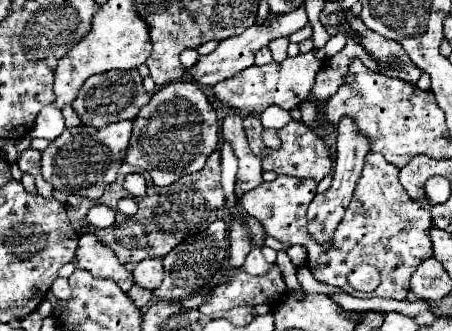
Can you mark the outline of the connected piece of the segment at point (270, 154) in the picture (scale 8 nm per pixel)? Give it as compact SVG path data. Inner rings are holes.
M249 115L243 119L243 127L249 139L249 147L251 153L255 153L261 163L263 163L263 171L275 171L277 175L291 175L291 177L299 177L299 179L313 179L315 183L319 183L325 175L331 173L331 153L329 147L325 145L325 141L321 137L317 137L307 125L303 125L301 121L289 121L283 129L279 129L279 139L281 139L281 149L271 149L263 143L263 125L261 119L255 115Z

